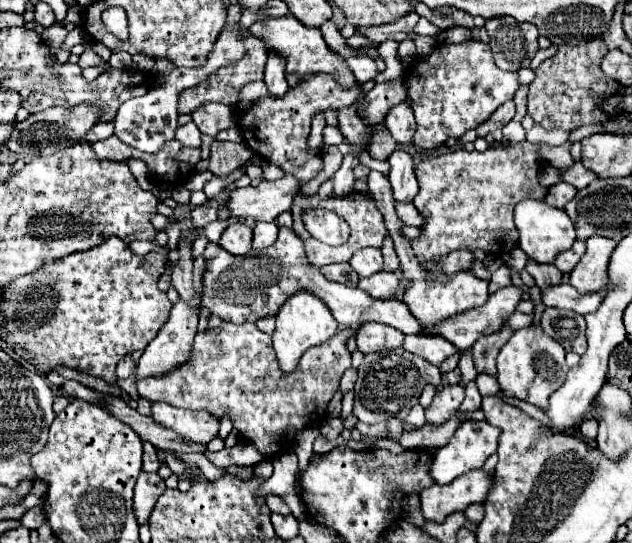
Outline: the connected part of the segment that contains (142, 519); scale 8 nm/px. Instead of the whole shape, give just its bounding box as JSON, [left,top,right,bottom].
[133,472,165,526]

